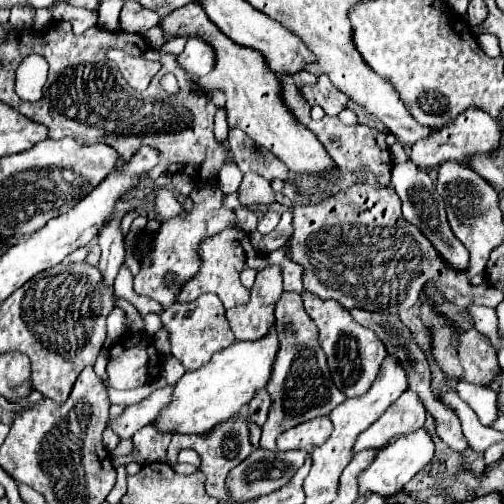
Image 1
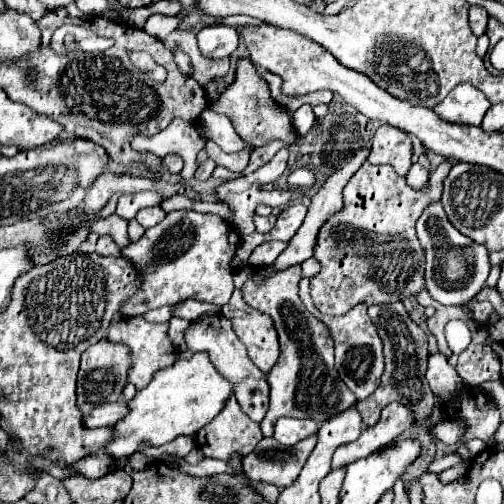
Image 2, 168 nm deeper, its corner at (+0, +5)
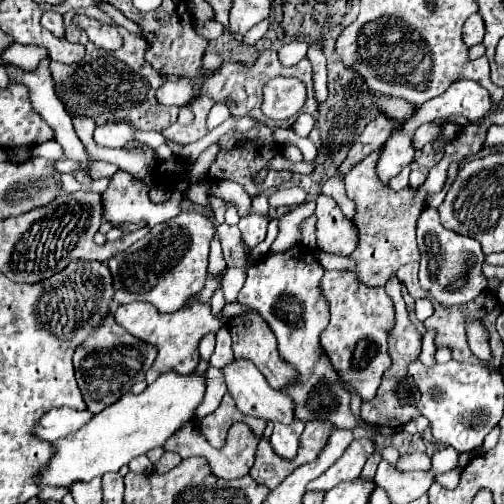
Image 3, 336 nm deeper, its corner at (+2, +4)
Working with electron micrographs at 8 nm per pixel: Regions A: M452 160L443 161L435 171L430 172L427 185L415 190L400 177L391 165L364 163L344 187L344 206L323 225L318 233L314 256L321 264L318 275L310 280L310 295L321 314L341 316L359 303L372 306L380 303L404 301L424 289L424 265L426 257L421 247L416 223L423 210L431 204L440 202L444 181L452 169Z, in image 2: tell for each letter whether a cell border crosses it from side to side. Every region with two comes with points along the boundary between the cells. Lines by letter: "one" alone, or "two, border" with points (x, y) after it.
A: one

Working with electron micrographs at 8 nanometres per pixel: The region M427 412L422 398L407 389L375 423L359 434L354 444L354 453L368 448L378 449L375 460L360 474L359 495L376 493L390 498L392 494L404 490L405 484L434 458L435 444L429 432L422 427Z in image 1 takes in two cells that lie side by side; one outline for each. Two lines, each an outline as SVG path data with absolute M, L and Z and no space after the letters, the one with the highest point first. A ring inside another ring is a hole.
M407 389L375 423L359 434L354 444L354 453L368 448L381 449L393 437L422 428L427 412L422 398Z
M418 428L414 432L395 436L383 448L378 449L375 460L360 474L359 495L381 494L385 498L404 490L411 478L421 471L434 458L435 444L425 428Z

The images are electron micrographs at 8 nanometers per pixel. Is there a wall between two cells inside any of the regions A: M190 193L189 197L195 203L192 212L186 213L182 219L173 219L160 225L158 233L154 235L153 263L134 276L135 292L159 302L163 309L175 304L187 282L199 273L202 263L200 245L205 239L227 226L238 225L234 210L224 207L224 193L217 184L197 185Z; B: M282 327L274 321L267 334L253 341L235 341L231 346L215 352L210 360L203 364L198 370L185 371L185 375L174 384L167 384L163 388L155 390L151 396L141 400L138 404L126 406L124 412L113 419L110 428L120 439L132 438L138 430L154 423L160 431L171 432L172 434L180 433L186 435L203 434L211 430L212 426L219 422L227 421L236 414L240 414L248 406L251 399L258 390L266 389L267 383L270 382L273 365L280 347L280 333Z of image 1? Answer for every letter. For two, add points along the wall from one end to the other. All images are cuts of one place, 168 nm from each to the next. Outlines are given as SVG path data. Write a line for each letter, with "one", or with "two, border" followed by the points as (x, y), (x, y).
A: one
B: two, border (175, 383), (170, 404), (159, 414), (154, 422)

